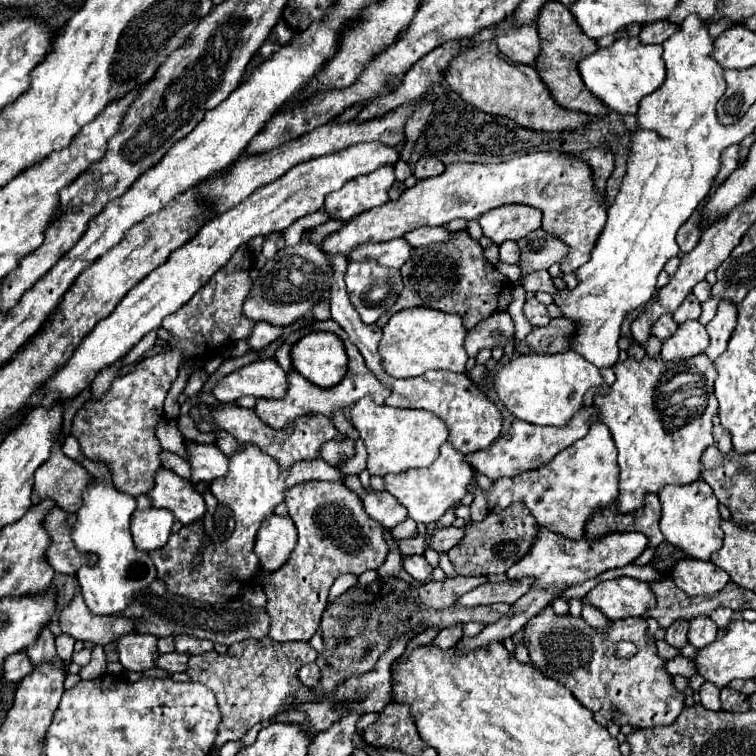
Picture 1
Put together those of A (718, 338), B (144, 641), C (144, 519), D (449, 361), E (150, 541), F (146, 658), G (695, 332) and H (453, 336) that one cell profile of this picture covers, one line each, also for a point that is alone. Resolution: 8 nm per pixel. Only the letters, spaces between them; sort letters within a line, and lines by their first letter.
A
B F
C E
D H
G

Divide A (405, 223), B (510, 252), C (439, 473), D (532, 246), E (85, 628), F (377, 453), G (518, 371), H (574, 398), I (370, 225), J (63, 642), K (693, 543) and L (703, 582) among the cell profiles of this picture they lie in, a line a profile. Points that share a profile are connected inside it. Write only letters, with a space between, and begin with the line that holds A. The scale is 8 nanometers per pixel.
A I
B
C
D
E
F
G H
J
K
L

